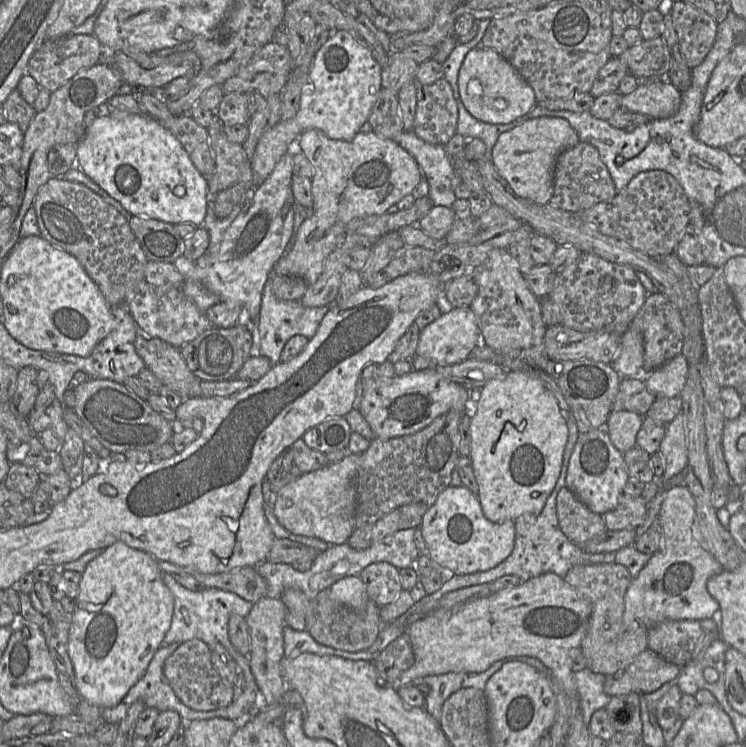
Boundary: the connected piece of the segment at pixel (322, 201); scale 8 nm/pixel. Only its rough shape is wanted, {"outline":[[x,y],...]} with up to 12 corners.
{"outline":[[373,131],[296,148],[313,207],[276,275],[313,284],[355,218],[387,213],[422,172]]}

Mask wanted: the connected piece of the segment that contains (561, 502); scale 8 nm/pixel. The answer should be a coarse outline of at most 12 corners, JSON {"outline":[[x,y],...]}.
{"outline":[[567,486],[558,492],[560,529],[581,549],[607,529]]}

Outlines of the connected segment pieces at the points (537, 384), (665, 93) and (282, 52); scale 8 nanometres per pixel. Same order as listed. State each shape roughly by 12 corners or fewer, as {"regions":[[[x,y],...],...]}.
{"regions":[[[535,375],[472,392],[469,458],[491,522],[539,515],[566,416]],[[666,79],[623,95],[621,107],[653,119],[674,115],[681,93]],[[270,42],[222,85],[224,94],[279,95],[292,71]]]}

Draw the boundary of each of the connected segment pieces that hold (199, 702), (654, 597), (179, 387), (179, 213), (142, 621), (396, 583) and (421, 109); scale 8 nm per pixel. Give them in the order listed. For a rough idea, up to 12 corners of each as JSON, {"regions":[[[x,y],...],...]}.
{"regions":[[[181,643],[163,673],[179,700],[193,710],[233,702],[210,647]],[[685,485],[666,492],[661,548],[625,595],[625,625],[712,618],[724,571],[695,539]],[[136,323],[135,349],[183,401],[201,396],[180,349]],[[149,114],[97,117],[81,170],[132,215],[201,226],[206,178]],[[117,541],[81,574],[80,697],[117,706],[171,626],[158,560]],[[370,564],[360,573],[377,606],[393,602],[403,590],[398,568]],[[443,77],[415,80],[413,131],[445,146],[457,133],[458,107]]]}

